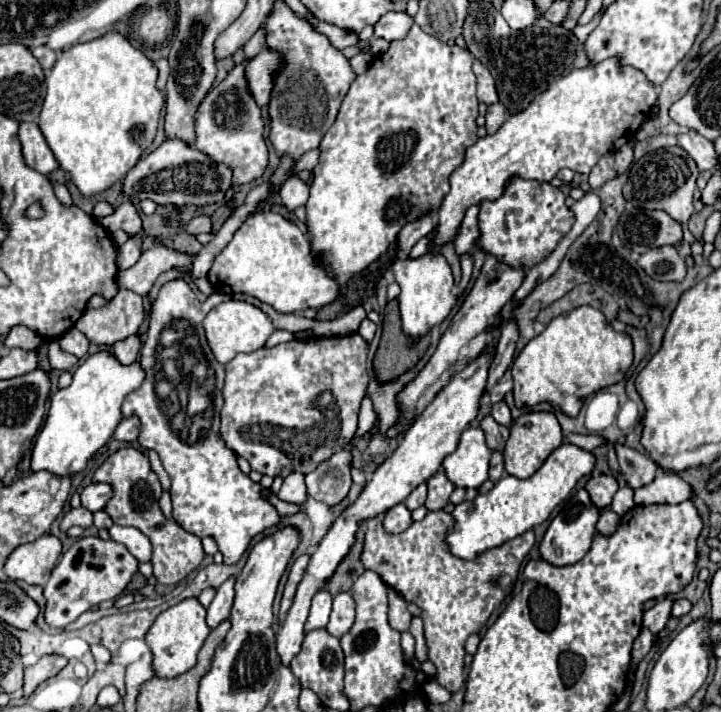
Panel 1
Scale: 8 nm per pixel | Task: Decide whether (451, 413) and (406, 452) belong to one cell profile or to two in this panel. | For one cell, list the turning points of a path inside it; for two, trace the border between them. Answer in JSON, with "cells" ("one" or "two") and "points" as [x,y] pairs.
{"cells":"one","points":[[428,427],[417,431]]}

